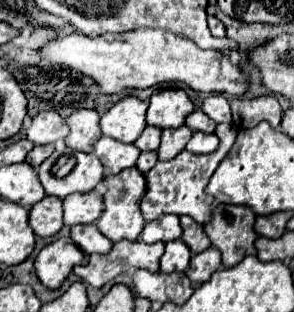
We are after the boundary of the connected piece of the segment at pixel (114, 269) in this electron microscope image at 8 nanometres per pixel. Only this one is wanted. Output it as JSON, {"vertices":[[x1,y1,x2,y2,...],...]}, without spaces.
{"vertices":[[119,241,105,255,89,257,89,263,83,267,75,267,75,275,89,283,95,289,101,289,105,283,113,281,117,275,127,273,129,269,147,269,151,273,159,271,159,259,163,255,165,245,153,243,147,245,143,241]]}

